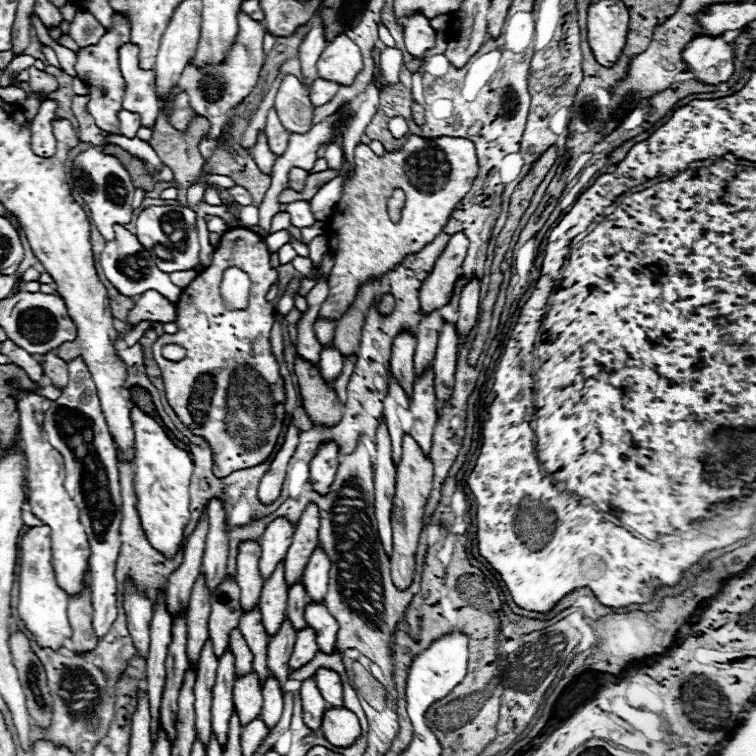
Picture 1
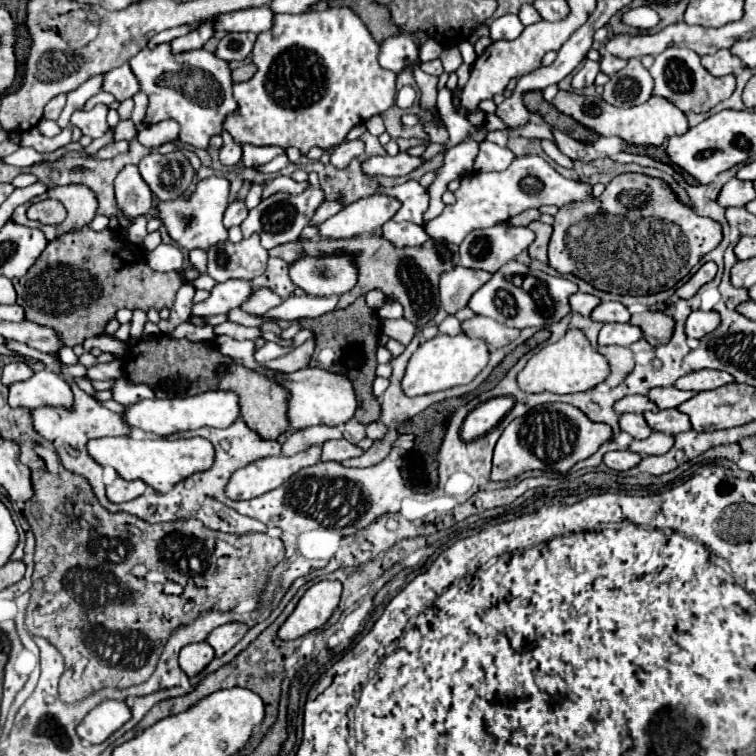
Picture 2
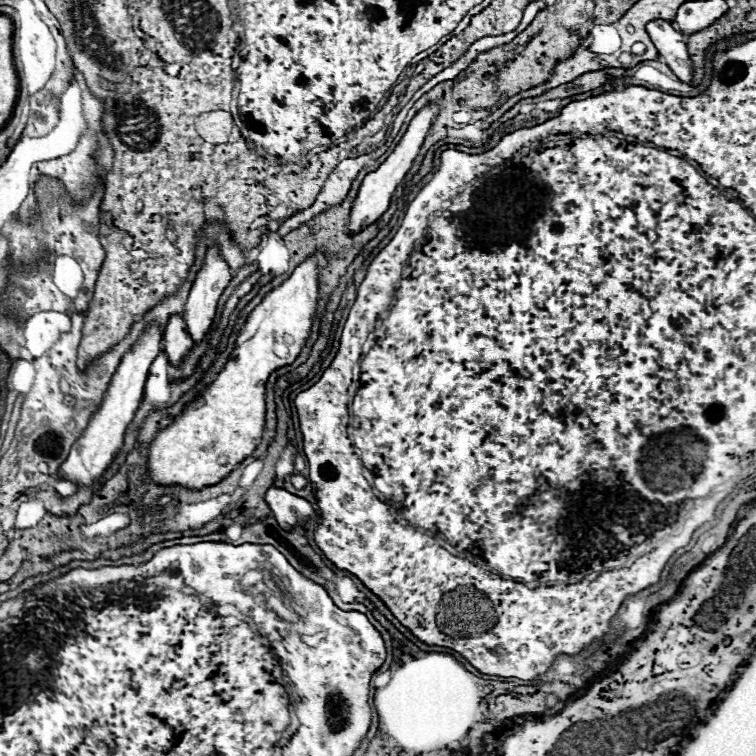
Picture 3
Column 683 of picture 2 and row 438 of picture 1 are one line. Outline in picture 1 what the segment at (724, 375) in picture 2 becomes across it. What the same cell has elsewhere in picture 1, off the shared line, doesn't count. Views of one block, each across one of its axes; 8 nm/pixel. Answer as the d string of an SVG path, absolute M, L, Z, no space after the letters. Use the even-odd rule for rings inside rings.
M380 420L376 434L376 468L374 468L374 498L378 536L384 552L392 554L392 500L396 492L396 468L392 462L392 444L384 420Z

